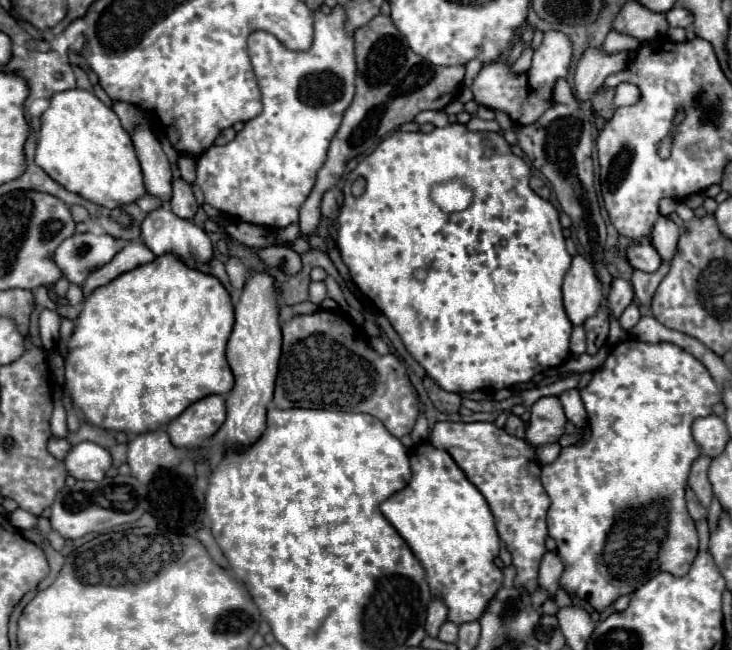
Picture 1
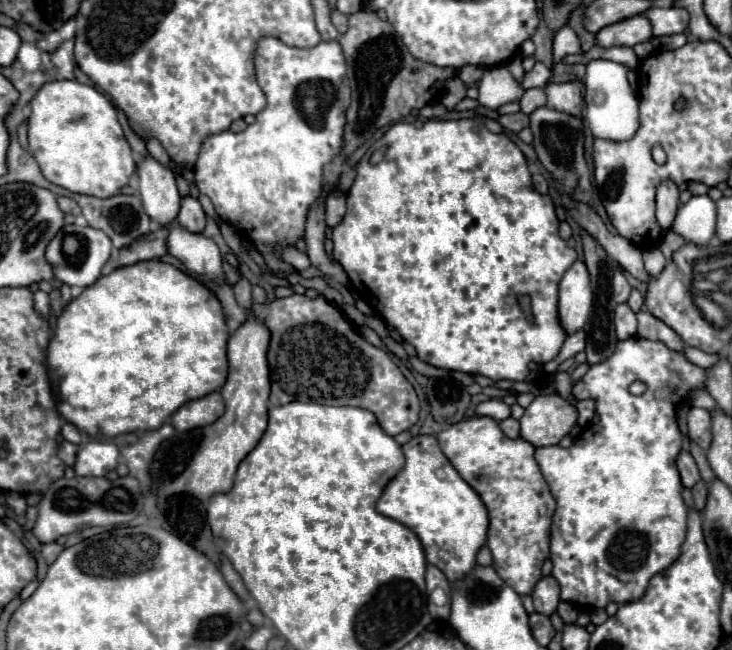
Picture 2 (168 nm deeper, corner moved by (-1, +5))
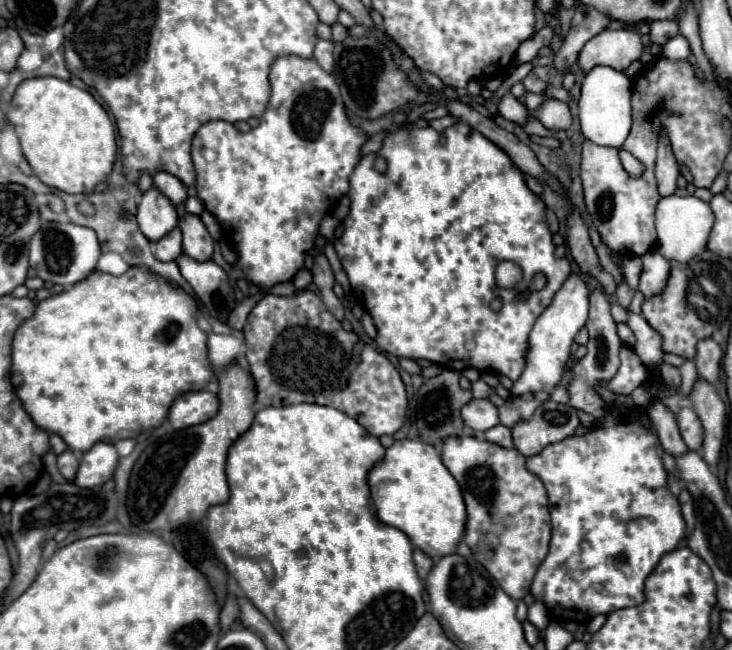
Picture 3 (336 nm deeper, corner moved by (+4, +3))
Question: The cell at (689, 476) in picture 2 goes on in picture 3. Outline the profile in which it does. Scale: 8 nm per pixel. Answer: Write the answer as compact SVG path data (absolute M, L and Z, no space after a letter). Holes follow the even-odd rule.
M653 400L647 408L647 414L653 420L653 426L663 450L667 450L671 456L681 456L683 452L687 452L687 446L681 440L681 434L675 422L675 414L669 408L665 408L659 400Z

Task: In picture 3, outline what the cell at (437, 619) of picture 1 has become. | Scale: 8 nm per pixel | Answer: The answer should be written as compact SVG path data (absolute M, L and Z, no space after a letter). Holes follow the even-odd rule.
M415 548L413 550L413 560L415 560L415 566L417 566L419 578L425 578L429 574L429 570L433 568L433 558L429 558L425 552L421 552L419 548Z

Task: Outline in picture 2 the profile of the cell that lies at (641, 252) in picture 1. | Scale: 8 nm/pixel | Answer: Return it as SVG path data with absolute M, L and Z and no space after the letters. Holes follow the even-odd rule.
M658 248L644 250L644 266L646 266L648 274L658 276L662 272L662 268L666 266L666 260L664 260L664 256L662 256L662 252Z

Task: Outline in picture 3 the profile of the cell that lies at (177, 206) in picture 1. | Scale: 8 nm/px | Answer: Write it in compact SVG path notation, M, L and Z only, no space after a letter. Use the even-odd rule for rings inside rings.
M187 214L179 226L183 230L183 252L189 252L193 260L211 260L215 242L203 226L201 218Z

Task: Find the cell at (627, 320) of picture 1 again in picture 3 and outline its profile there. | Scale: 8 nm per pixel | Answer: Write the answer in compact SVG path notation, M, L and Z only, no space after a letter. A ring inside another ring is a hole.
M629 256L623 260L623 276L625 276L625 282L637 290L637 284L639 284L639 274L641 274L641 258L639 256Z

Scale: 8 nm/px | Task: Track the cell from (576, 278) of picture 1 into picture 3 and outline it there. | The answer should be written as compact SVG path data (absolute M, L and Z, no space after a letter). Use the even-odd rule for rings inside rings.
M571 274L567 278L567 282L561 286L561 290L555 294L553 302L537 318L537 322L529 334L529 340L527 340L529 346L527 346L527 354L525 354L523 374L513 382L507 404L499 406L501 424L505 424L507 428L513 428L513 424L517 424L517 420L529 420L529 416L533 416L537 406L541 406L545 400L549 400L555 386L563 380L573 340L575 340L577 332L585 326L587 312L589 312L589 290L577 274Z

